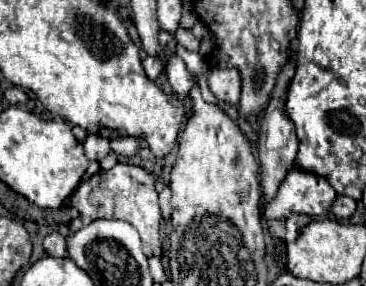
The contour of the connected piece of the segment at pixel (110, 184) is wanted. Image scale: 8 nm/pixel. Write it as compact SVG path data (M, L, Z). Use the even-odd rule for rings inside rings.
M115 164L107 172L99 170L89 180L79 184L75 194L71 196L71 206L81 212L81 216L69 224L71 232L77 232L85 224L91 224L93 220L99 220L99 218L125 220L139 230L143 252L147 256L161 256L161 236L159 236L161 210L159 210L153 176L147 170L139 166L129 166L129 164Z

